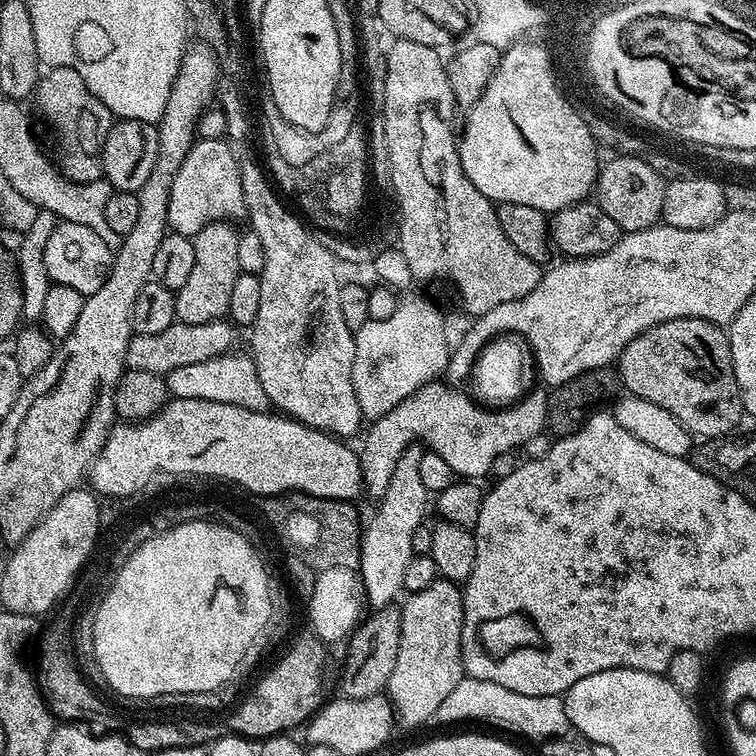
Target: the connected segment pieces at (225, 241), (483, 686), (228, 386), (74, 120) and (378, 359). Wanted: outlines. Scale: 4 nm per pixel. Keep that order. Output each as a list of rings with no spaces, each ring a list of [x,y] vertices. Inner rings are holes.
[[[219,220],[202,226],[198,234],[191,237],[194,246],[194,266],[190,269],[190,278],[186,286],[176,292],[176,318],[182,324],[201,324],[214,322],[227,317],[230,306],[230,293],[234,281],[240,277],[238,266],[238,238],[240,232],[235,223]]]
[[[464,676],[443,699],[435,719],[444,724],[456,724],[459,720],[493,720],[496,724],[517,728],[524,736],[564,738],[570,732],[566,706],[561,697],[518,694],[518,690],[506,690],[506,686],[498,686],[498,682],[482,682],[482,678],[469,676]]]
[[[233,350],[218,358],[206,358],[206,362],[194,362],[191,366],[178,366],[178,370],[170,370],[166,377],[169,397],[178,400],[209,400],[210,402],[226,402],[234,406],[242,406],[250,410],[265,411],[269,407],[268,395],[262,390],[262,382],[258,382],[256,367],[247,351]]]
[[[66,66],[48,68],[36,83],[35,100],[37,110],[44,115],[45,122],[56,135],[56,148],[60,151],[58,168],[63,177],[74,183],[94,182],[103,177],[102,146],[114,117],[112,111],[102,106],[94,94],[90,94],[86,82],[82,82],[82,74]]]
[[[404,296],[398,310],[386,322],[367,320],[355,329],[354,394],[358,394],[360,415],[371,422],[390,414],[406,398],[422,386],[445,375],[450,343],[444,316],[420,296]]]

